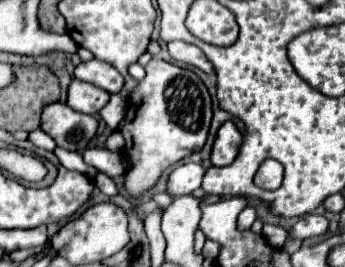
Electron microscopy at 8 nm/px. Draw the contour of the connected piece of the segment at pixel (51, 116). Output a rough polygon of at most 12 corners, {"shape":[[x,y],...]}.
{"shape":[[56,102],[40,128],[58,146],[82,152],[96,134],[94,116]]}

